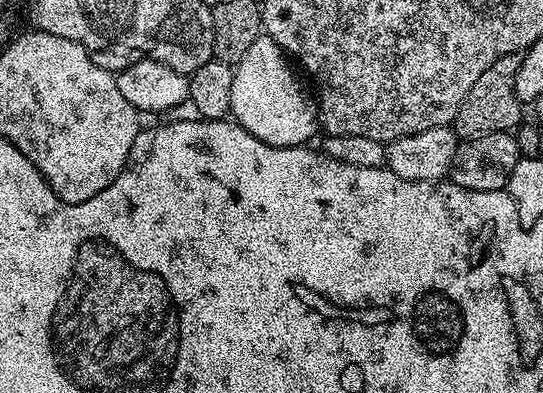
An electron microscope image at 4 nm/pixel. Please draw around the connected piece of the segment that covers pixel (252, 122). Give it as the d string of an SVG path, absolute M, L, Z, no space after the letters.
M261 34L234 65L234 86L230 86L230 116L254 138L275 148L298 148L318 132L318 105L296 77L289 57L267 36Z

